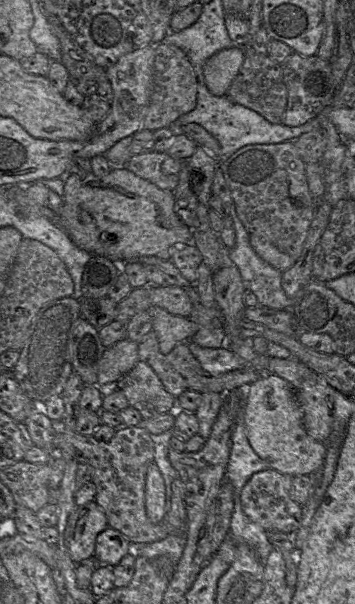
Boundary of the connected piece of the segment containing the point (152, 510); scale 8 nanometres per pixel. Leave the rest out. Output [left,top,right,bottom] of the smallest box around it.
[145,461,167,524]

